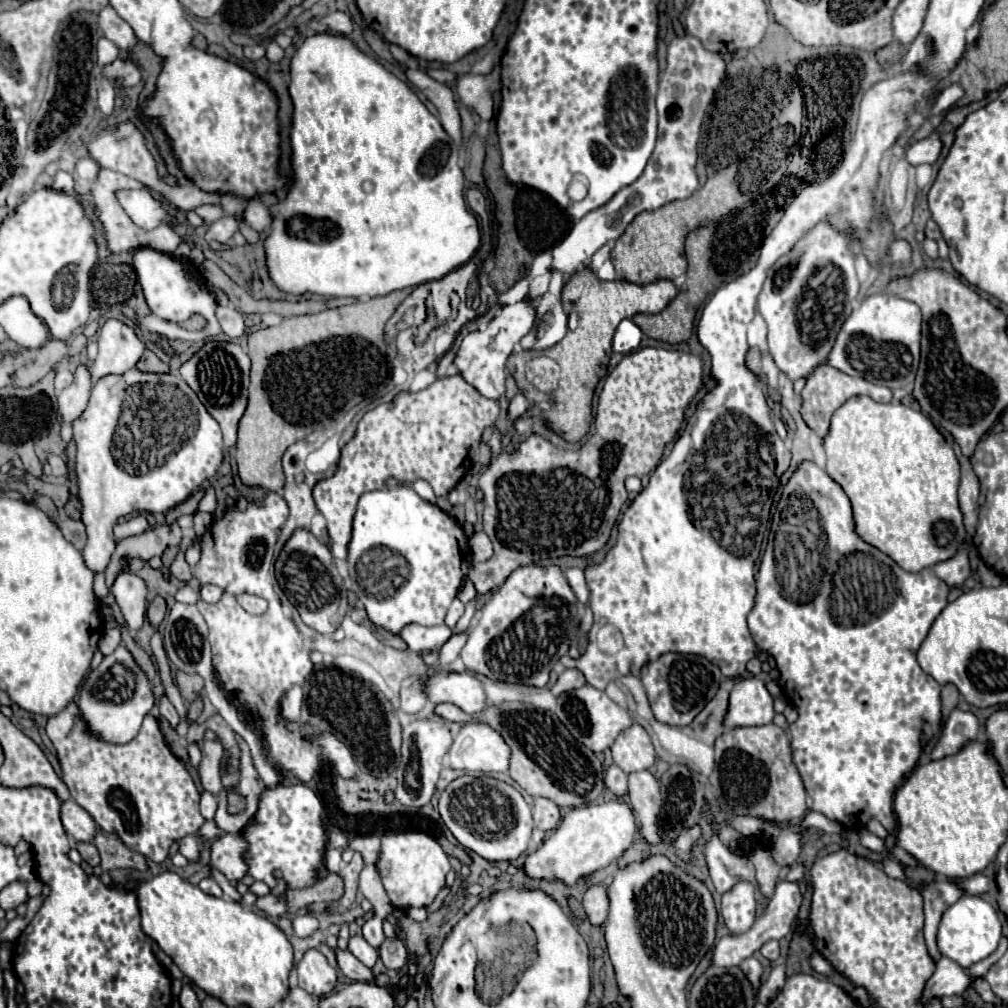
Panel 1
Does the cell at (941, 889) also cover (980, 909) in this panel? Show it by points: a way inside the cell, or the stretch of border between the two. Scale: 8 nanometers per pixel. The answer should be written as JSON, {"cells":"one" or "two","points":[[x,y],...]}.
{"cells":"two","points":[[942,956],[940,954],[940,951],[938,950],[936,938],[943,913],[949,907],[951,907],[953,903],[956,903],[964,894]]}

